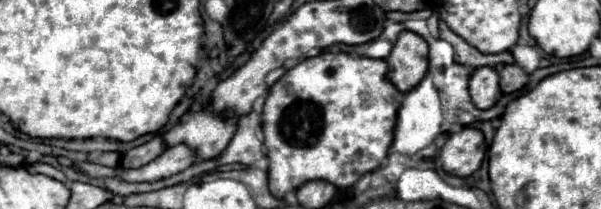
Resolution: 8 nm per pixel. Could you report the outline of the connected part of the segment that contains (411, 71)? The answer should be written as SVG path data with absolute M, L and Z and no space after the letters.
M402 31L386 63L388 81L406 93L414 89L428 71L428 43L412 31Z

